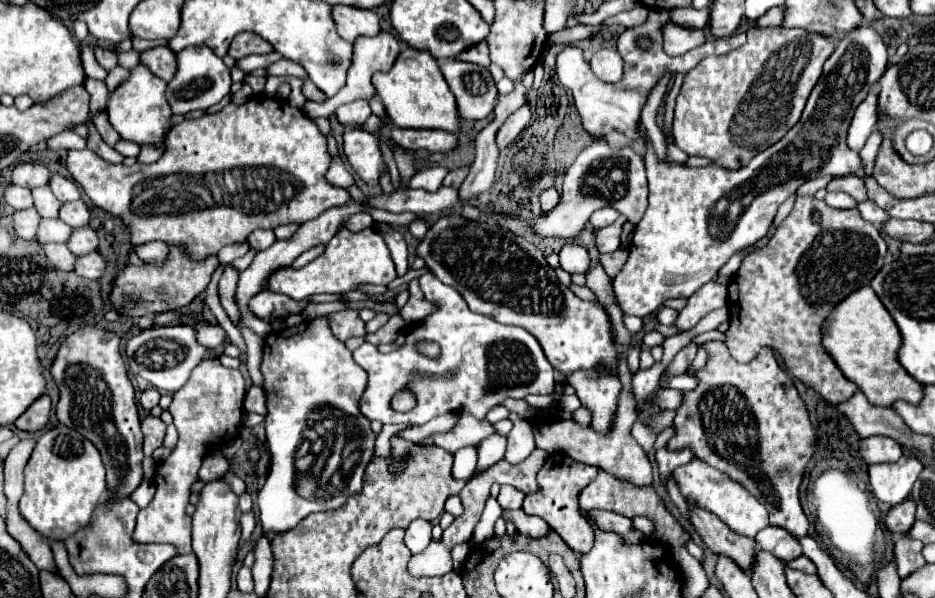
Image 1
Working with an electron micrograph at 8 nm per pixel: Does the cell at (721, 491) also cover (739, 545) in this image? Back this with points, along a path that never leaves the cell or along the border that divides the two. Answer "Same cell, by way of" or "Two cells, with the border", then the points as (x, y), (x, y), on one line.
Two cells, with the border (690, 506), (714, 514), (735, 534), (755, 539)

